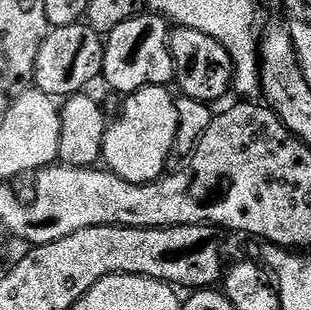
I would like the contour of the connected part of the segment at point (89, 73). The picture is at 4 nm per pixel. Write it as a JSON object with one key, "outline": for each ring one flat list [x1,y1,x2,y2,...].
{"outline":[[85,22,55,27,46,36,44,45,40,45,40,53,36,57,33,86,45,95,55,97,71,97,87,90,89,83,102,73,102,62,106,45,103,36,95,33]]}

